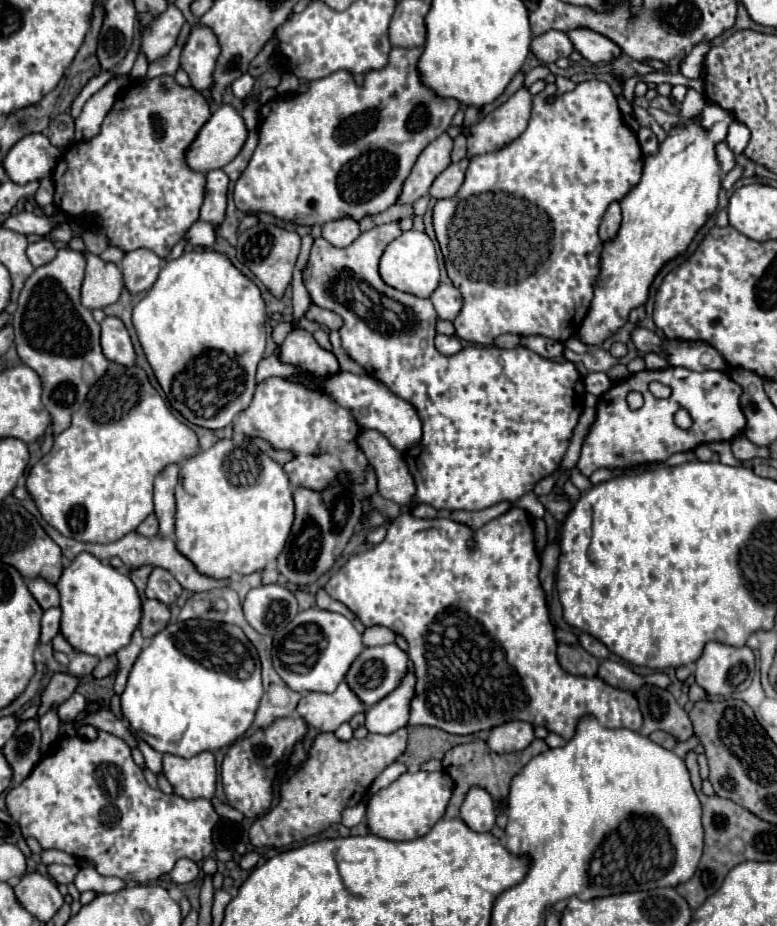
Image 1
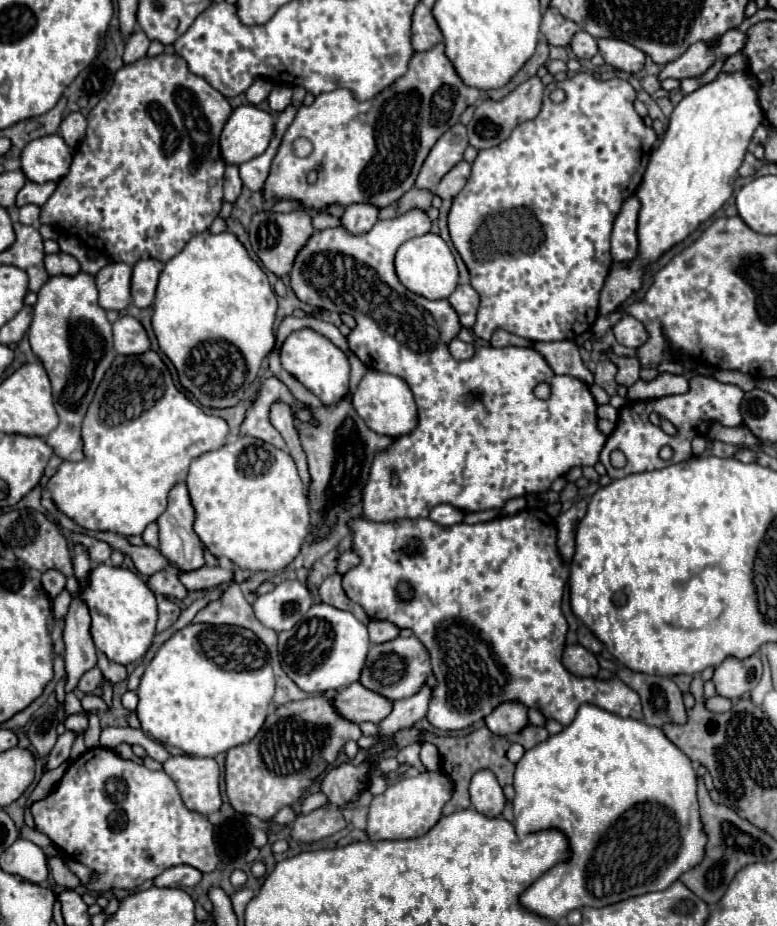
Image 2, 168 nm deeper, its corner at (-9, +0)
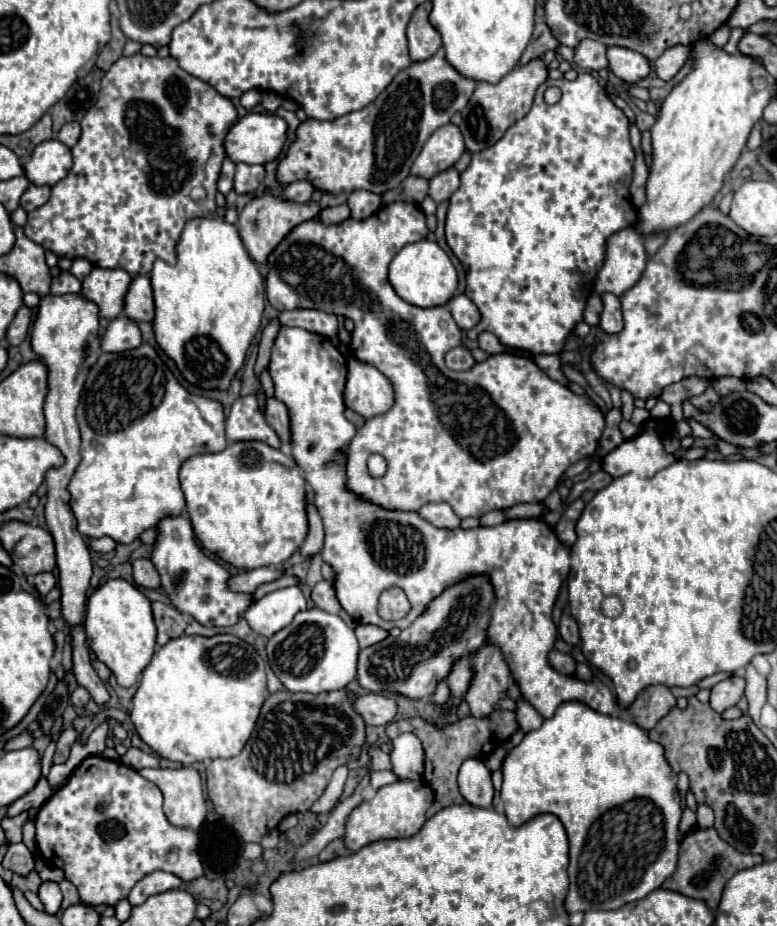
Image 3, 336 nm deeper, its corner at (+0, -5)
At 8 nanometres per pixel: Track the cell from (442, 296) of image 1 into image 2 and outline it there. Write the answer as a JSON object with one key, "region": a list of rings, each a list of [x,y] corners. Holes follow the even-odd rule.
{"region":[[[459,284],[455,292],[447,298],[453,310],[459,314],[459,320],[465,328],[471,328],[475,324],[477,308],[479,308],[479,296],[469,284]]]}

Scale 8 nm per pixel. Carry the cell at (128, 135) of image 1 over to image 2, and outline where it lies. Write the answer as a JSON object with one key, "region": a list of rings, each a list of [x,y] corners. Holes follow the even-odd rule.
{"region":[[[159,54],[123,66],[109,94],[89,112],[87,136],[79,144],[69,172],[41,206],[41,224],[63,228],[85,246],[95,246],[115,262],[135,264],[141,258],[169,262],[187,242],[205,232],[223,204],[225,162],[219,156],[219,134],[231,114],[227,98],[203,78],[189,72],[179,56]]]}

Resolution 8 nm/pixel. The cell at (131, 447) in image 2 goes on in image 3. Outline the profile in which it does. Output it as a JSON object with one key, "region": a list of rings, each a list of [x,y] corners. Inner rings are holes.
{"region":[[[148,343],[130,351],[102,353],[98,357],[82,387],[76,419],[82,435],[82,461],[68,489],[72,495],[70,505],[78,519],[78,531],[90,539],[110,537],[116,543],[130,545],[142,531],[156,527],[164,517],[178,517],[186,507],[178,481],[180,465],[192,455],[226,449],[222,403],[188,393]]]}

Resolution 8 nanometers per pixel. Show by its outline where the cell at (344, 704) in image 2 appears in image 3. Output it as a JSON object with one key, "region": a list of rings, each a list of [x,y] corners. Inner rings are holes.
{"region":[[[368,693],[362,695],[354,707],[358,709],[358,713],[364,717],[364,721],[368,725],[388,725],[392,723],[396,711],[398,711],[398,703],[382,693]]]}

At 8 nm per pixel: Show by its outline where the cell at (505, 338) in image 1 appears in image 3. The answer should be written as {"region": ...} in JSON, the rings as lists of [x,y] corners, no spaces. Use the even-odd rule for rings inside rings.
{"region":[[[480,333],[480,337],[478,337],[478,345],[480,345],[480,349],[484,349],[484,351],[490,353],[490,355],[494,355],[494,353],[502,353],[502,351],[512,351],[510,347],[504,347],[492,333]]]}

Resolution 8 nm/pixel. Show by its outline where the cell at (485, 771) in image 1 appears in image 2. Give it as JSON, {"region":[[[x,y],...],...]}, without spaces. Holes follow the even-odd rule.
{"region":[[[527,726],[523,732],[519,734],[511,734],[511,736],[493,736],[487,728],[481,728],[481,730],[475,730],[473,734],[469,736],[463,736],[463,738],[437,738],[437,736],[431,736],[431,734],[423,734],[423,738],[427,742],[433,742],[437,748],[439,748],[439,754],[441,754],[441,770],[445,774],[451,776],[451,780],[455,782],[455,792],[453,792],[453,798],[445,804],[443,808],[443,814],[453,814],[453,812],[459,812],[459,810],[465,810],[469,808],[469,782],[473,778],[475,772],[479,770],[491,770],[499,784],[501,786],[507,786],[507,784],[513,784],[513,772],[515,772],[515,764],[507,758],[507,750],[511,744],[521,744],[525,750],[531,750],[533,746],[541,744],[543,740],[549,738],[549,732],[545,728],[535,728],[535,726]]]}

